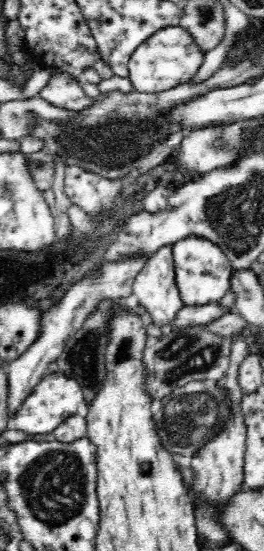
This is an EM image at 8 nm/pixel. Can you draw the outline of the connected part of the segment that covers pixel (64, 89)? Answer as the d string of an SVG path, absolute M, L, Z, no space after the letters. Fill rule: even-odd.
M64 72L50 75L38 96L51 105L66 109L84 107L91 100L78 85L78 80Z

